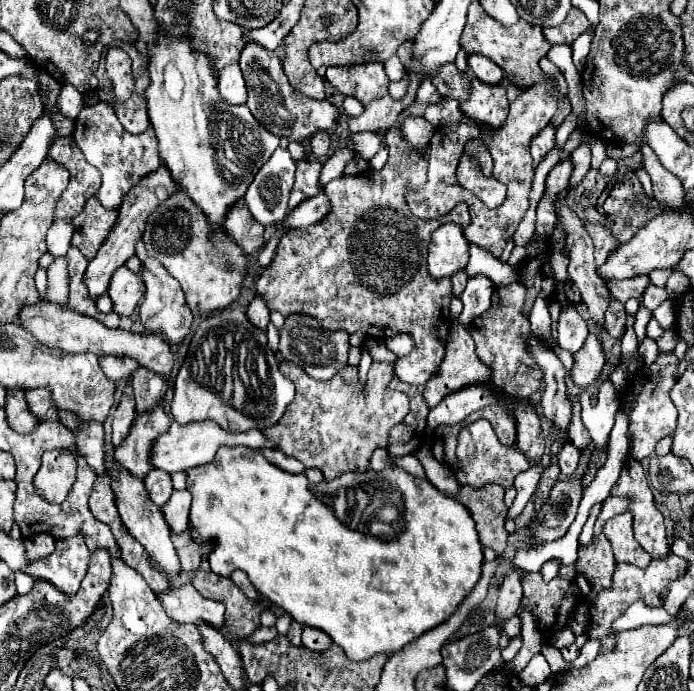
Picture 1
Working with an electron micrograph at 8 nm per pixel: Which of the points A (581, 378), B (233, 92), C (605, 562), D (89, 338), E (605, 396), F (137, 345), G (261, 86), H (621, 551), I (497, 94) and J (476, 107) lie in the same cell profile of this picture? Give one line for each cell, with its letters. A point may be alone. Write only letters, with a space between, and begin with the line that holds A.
A
B
C
D F
E
G
H
I J

